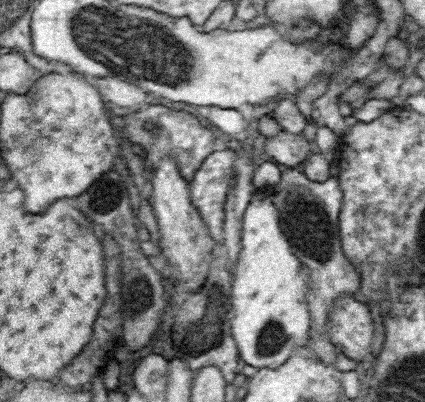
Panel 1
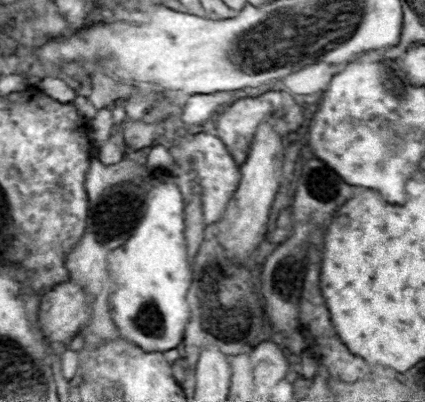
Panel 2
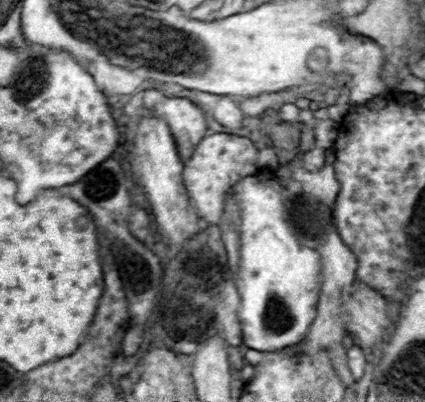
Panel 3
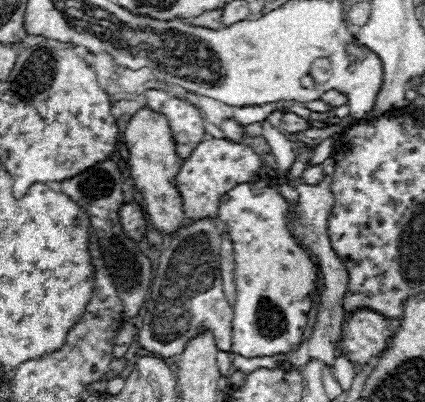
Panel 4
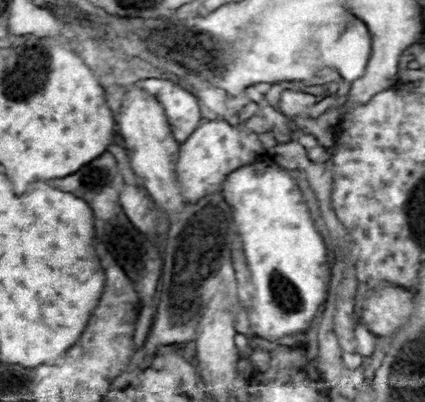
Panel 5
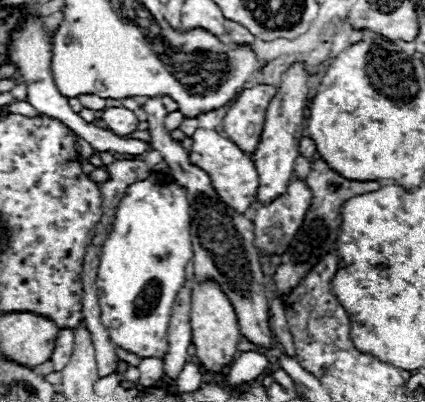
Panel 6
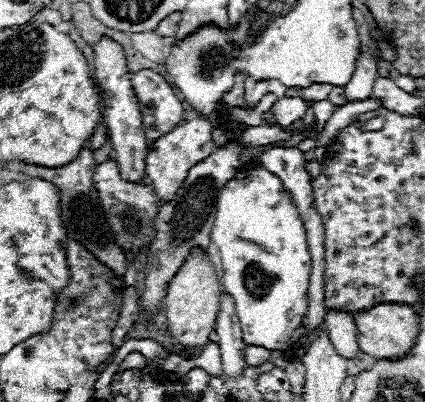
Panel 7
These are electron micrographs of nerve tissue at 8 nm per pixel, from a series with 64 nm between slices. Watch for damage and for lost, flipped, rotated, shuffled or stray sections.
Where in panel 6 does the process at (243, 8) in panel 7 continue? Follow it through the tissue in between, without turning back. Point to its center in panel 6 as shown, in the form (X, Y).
(171, 10)

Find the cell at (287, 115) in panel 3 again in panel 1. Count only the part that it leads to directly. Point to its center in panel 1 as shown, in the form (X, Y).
(291, 120)

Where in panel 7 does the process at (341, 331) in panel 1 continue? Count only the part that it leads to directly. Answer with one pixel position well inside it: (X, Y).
(388, 331)

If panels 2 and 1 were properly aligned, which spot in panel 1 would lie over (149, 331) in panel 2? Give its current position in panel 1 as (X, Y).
(273, 348)

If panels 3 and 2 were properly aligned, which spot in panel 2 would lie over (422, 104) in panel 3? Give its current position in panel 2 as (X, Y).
(2, 104)

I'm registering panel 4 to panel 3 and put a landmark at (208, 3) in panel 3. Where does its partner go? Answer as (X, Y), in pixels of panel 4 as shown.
(215, 8)

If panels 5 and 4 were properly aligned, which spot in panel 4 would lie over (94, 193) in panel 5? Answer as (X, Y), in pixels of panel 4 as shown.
(90, 198)

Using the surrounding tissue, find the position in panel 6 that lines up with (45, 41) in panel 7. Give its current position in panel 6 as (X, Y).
(362, 55)

